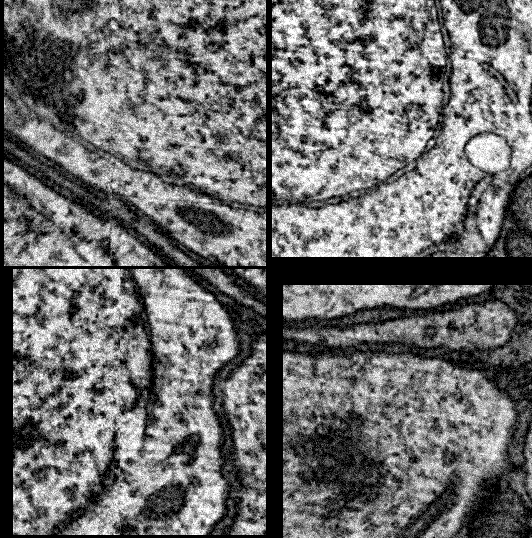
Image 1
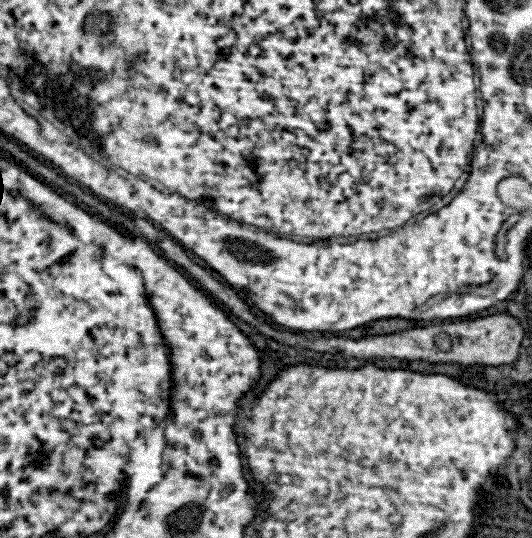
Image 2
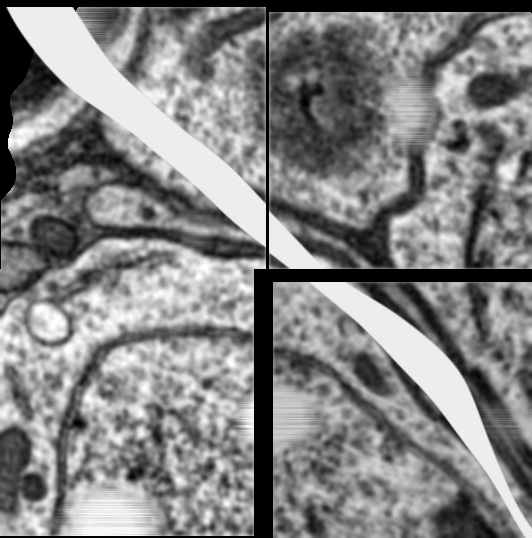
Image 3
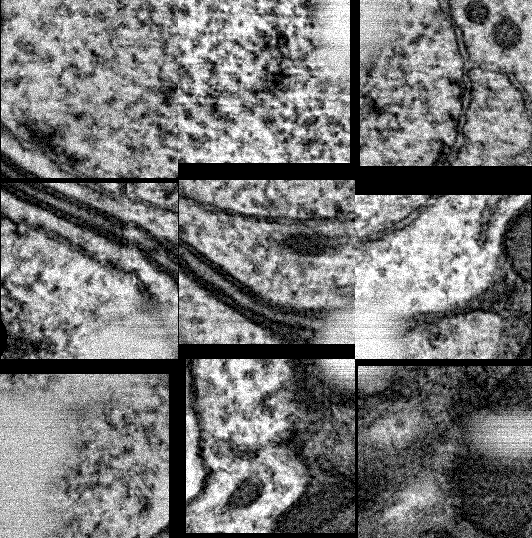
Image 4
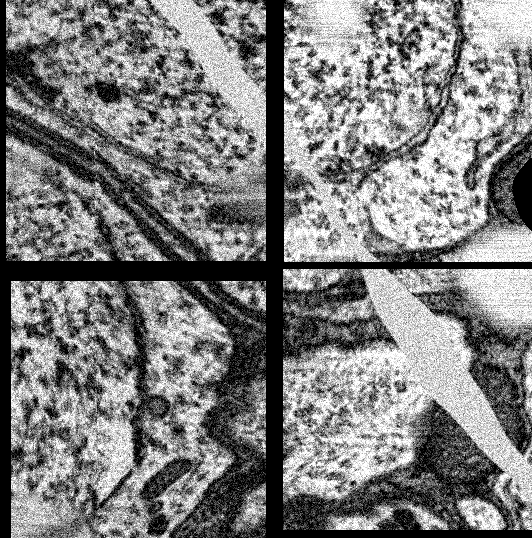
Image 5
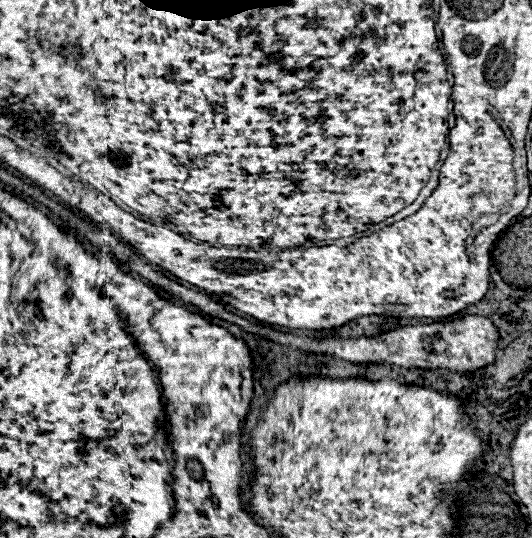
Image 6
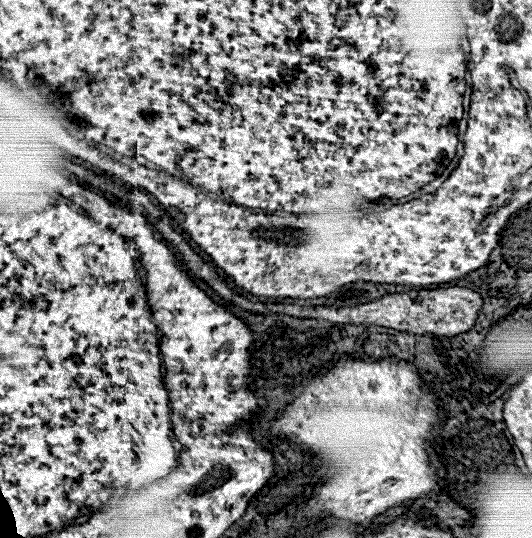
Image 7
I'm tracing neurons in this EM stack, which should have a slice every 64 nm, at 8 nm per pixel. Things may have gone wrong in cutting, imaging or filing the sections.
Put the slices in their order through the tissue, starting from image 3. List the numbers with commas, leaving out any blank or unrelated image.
3, 1, 2, 6, 5, 7, 4

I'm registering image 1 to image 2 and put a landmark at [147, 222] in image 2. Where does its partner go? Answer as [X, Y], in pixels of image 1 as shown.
[118, 199]

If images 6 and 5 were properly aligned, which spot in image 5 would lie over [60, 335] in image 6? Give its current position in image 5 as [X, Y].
[44, 229]

